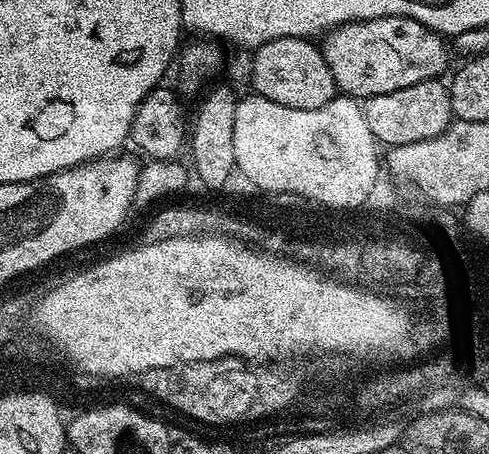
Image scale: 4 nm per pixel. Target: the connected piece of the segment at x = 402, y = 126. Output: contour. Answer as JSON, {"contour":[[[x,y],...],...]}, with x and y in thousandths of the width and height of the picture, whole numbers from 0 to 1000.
{"contour":[[[898,174],[845,183],[845,192],[820,192],[820,200],[796,200],[787,209],[763,209],[748,216],[740,233],[755,289],[763,289],[769,311],[783,324],[885,306],[908,293],[926,264],[922,207]]]}

